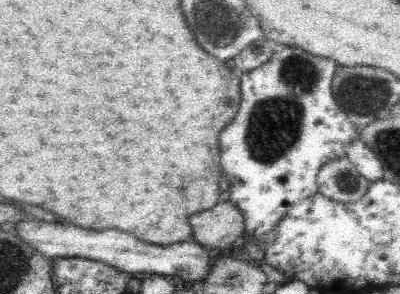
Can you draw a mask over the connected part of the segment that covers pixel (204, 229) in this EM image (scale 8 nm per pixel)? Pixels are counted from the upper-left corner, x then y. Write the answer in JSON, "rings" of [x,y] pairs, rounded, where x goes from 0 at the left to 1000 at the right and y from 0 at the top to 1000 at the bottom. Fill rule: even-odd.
{"rings":[[[573,684],[540,694],[535,707],[490,735],[475,735],[470,762],[480,776],[470,816],[543,861],[570,857],[608,786],[600,718]]]}

